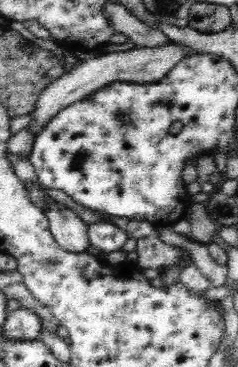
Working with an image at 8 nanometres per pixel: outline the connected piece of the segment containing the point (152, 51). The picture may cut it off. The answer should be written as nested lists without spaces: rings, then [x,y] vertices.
[[[167,43],[167,45],[157,45],[157,47],[135,46],[126,51],[110,52],[108,54],[88,56],[78,61],[73,68],[51,81],[37,97],[33,111],[29,113],[31,120],[25,126],[25,130],[33,135],[43,131],[43,128],[51,121],[55,115],[63,108],[77,103],[79,100],[91,96],[95,91],[113,82],[129,83],[155,83],[163,79],[164,74],[171,69],[178,68],[179,61],[191,54],[190,47],[180,43]]]

